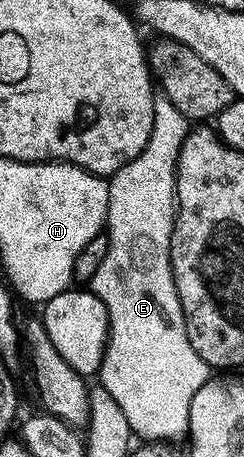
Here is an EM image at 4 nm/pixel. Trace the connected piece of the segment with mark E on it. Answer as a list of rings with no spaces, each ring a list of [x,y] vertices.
[[[164,97],[155,98],[154,120],[152,121],[152,133],[148,137],[148,145],[135,159],[128,161],[119,171],[115,171],[113,175],[109,176],[110,196],[108,197],[108,209],[104,228],[104,234],[107,237],[107,252],[100,261],[99,268],[96,269],[95,275],[92,276],[88,282],[89,290],[107,307],[107,317],[109,319],[109,338],[106,341],[102,366],[96,374],[97,378],[100,380],[101,387],[112,395],[113,400],[120,405],[121,410],[123,410],[125,416],[128,417],[128,425],[131,426],[133,434],[142,441],[185,440],[190,430],[190,406],[192,405],[192,397],[196,397],[196,389],[200,389],[200,385],[204,385],[207,379],[211,378],[212,375],[210,366],[200,357],[200,353],[196,353],[196,349],[192,349],[192,341],[188,341],[186,318],[182,312],[180,297],[178,296],[176,281],[174,280],[174,270],[170,264],[170,238],[172,237],[174,216],[176,214],[174,176],[178,170],[178,150],[184,141],[184,137],[190,130],[192,130],[191,124],[176,109],[176,105],[172,105],[172,101],[168,101]]]

